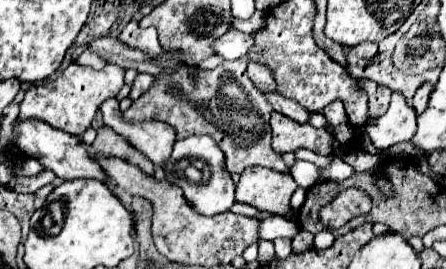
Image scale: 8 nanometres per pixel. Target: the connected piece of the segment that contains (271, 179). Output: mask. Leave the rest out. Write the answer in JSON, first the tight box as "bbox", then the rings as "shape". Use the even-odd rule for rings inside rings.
{"bbox":[234,167,298,219],"shape":[[[250,167],[240,175],[234,199],[236,203],[252,205],[258,211],[296,219],[298,215],[290,207],[290,197],[296,187],[298,185],[292,175],[282,175],[266,167]]]}

